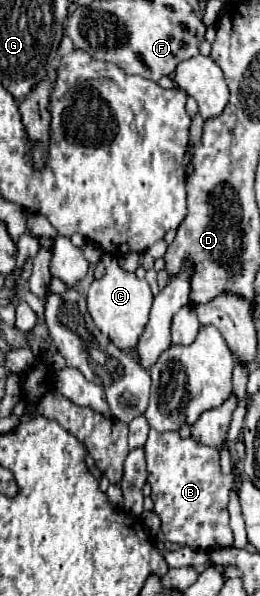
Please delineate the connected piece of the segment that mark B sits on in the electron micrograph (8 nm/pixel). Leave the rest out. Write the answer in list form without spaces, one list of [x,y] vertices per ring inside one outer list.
[[[151,430],[143,446],[147,460],[147,482],[151,484],[151,500],[161,518],[163,538],[179,546],[193,546],[203,550],[233,546],[233,532],[229,528],[229,492],[239,488],[233,474],[221,474],[219,450],[203,446],[193,438],[179,438],[177,432]]]

